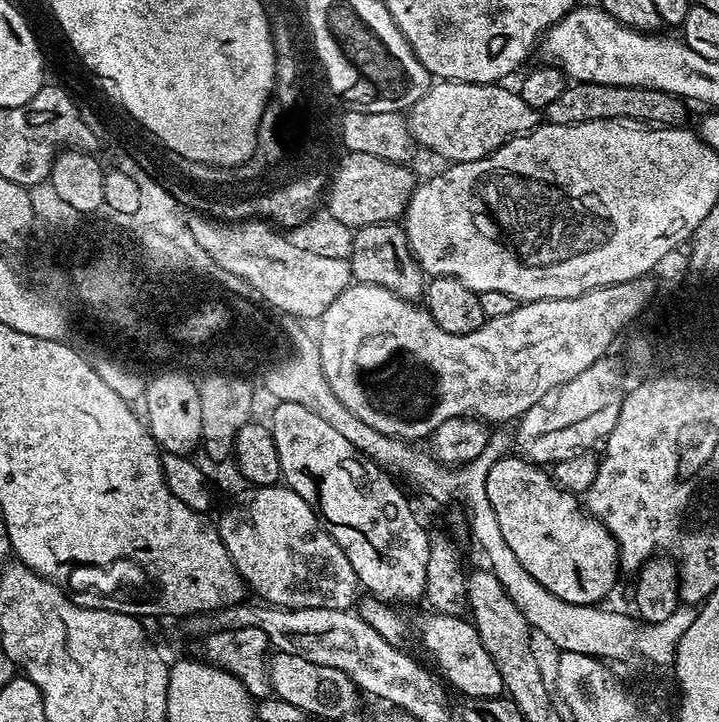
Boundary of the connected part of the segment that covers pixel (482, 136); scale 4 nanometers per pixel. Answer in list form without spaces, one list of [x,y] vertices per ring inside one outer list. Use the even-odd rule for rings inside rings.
[[[441,80],[433,83],[422,94],[422,98],[407,113],[408,128],[412,132],[412,139],[417,145],[429,148],[437,152],[442,159],[452,164],[462,162],[474,162],[483,156],[489,156],[495,148],[501,148],[506,141],[513,136],[522,136],[525,132],[531,132],[541,123],[541,113],[534,106],[526,106],[522,102],[519,91],[512,92],[503,83],[495,84],[471,84],[470,82],[458,82],[457,80]]]

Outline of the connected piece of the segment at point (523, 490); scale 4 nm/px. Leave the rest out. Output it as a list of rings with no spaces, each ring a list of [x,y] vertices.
[[[516,454],[504,455],[490,466],[485,492],[494,517],[497,518],[502,538],[514,552],[514,557],[525,567],[527,574],[532,575],[551,594],[568,603],[601,603],[600,599],[616,584],[620,553],[616,547],[616,539],[595,517],[588,515],[575,495],[565,493],[564,489],[559,488],[543,467],[530,464]]]

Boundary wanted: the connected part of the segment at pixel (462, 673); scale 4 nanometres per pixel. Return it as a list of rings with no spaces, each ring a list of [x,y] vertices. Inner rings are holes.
[[[428,614],[425,620],[417,622],[416,628],[424,632],[425,650],[436,659],[437,666],[444,671],[445,678],[461,692],[461,697],[499,697],[505,691],[502,674],[498,674],[494,658],[486,654],[486,646],[482,646],[475,624],[458,616]]]

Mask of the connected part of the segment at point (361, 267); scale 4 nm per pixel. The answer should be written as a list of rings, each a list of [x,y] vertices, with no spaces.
[[[399,223],[371,224],[355,229],[352,248],[346,259],[352,268],[352,280],[358,284],[373,284],[392,292],[403,300],[419,301],[424,295],[426,274],[412,259],[408,251],[408,240]]]

